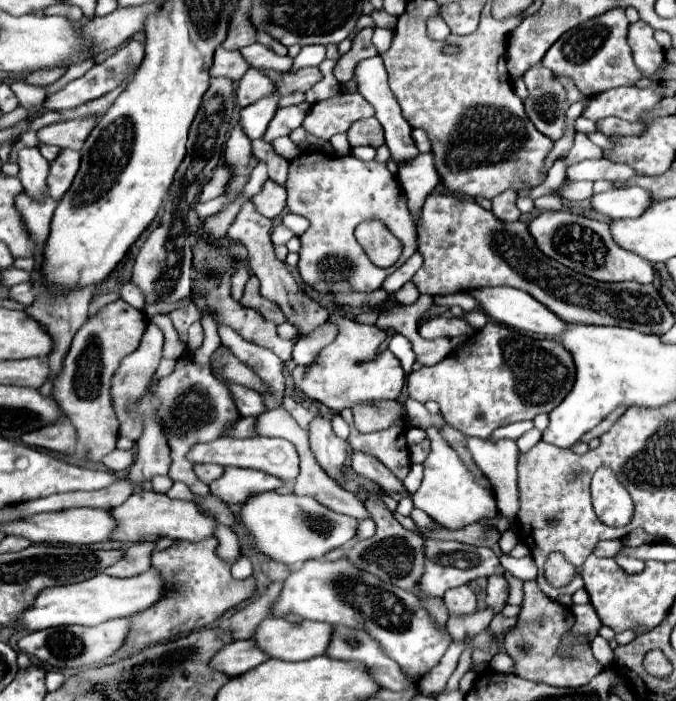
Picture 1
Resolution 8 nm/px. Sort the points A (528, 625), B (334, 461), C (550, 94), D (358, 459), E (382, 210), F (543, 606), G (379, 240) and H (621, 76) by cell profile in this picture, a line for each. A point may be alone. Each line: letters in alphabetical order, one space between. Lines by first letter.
A F
B
C
D
E
G
H

